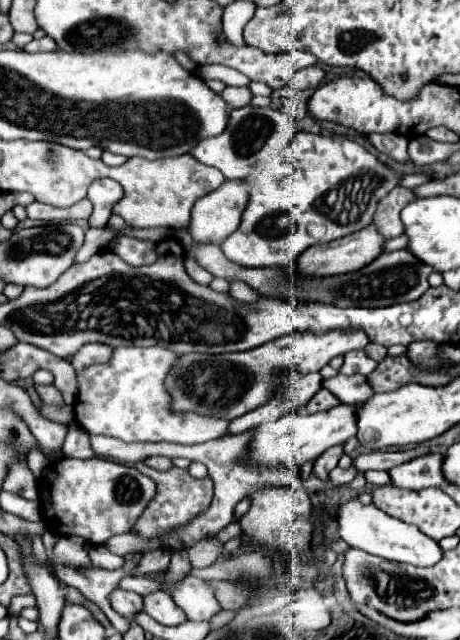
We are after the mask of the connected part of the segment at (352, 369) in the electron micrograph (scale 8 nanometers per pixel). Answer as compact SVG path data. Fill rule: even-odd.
M356 350L356 352L348 352L344 356L344 364L340 368L342 374L350 376L350 374L370 374L370 370L374 370L378 366L376 360L372 360L364 350Z

